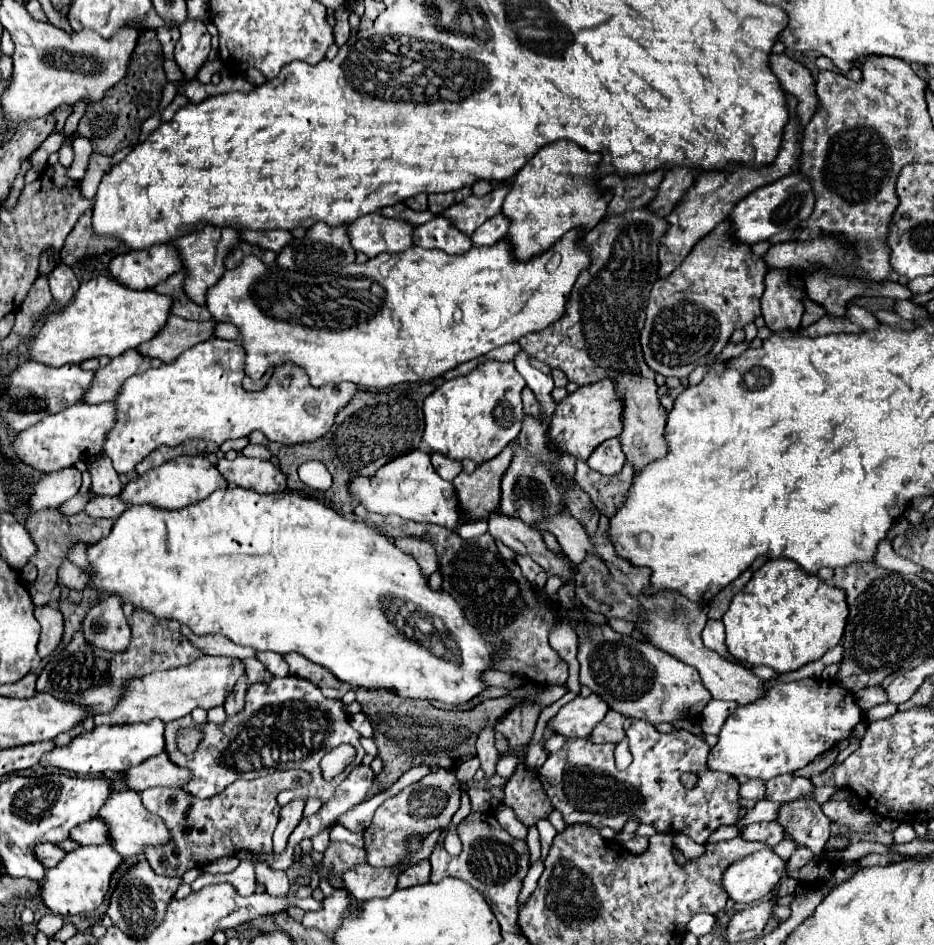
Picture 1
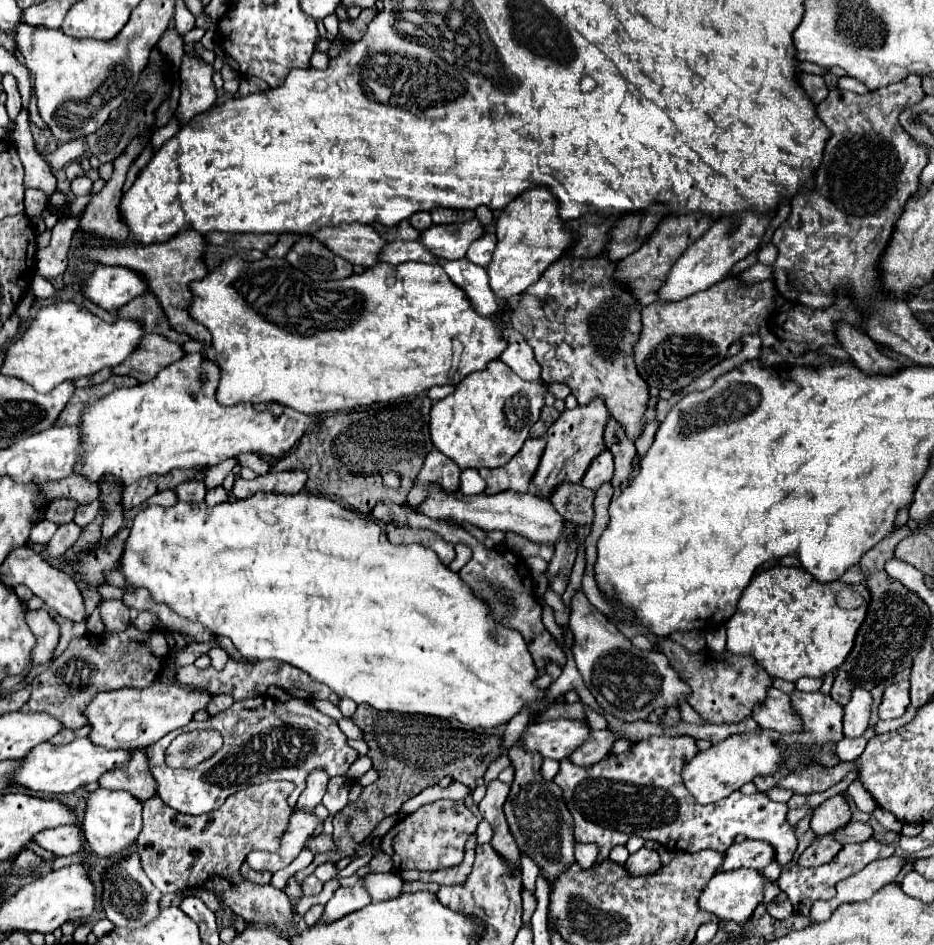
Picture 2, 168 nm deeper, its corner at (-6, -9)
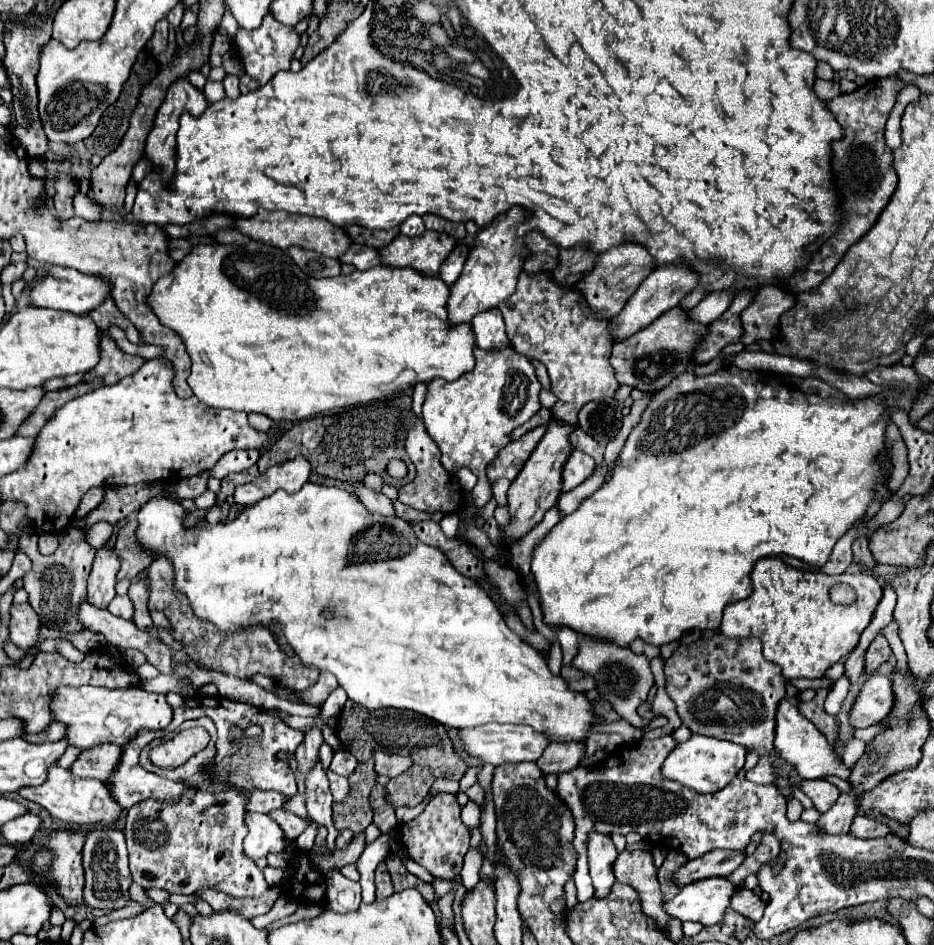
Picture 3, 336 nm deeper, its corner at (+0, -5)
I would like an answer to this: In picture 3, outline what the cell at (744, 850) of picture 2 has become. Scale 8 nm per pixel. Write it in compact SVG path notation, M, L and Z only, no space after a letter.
M713 849L711 853L705 853L699 859L687 861L677 873L675 881L679 885L689 885L699 879L707 877L727 877L731 875L741 863L745 861L743 851L731 851L731 849Z

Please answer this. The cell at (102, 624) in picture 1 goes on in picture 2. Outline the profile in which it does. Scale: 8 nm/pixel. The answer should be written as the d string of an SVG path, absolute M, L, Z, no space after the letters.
M109 599L109 601L101 601L99 605L101 609L101 619L103 619L103 625L109 629L109 631L115 631L115 633L121 633L127 629L129 625L129 607L123 603L123 601L117 601L117 599Z

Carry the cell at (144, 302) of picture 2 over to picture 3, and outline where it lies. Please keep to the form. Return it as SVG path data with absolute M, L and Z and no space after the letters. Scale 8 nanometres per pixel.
M107 297L97 309L93 309L87 315L95 321L95 325L101 331L107 331L107 327L113 323L113 325L119 325L127 333L127 339L131 343L143 345L143 341L139 341L139 331L135 329L135 325L131 325L131 321L127 321L127 317L123 317L123 313L119 313L119 309L115 309L115 301L111 301L111 297Z

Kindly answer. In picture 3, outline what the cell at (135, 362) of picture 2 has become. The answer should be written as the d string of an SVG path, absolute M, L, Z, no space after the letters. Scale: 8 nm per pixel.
M105 333L101 339L101 361L93 371L87 373L85 379L91 381L91 377L103 377L105 385L113 385L119 383L123 377L129 377L131 373L139 371L143 363L145 363L143 357L121 351L117 347L117 341Z

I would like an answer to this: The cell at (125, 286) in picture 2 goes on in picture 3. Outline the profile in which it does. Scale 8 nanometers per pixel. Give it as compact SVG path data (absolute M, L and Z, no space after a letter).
M51 267L51 271L41 281L35 283L31 291L31 305L85 315L91 309L97 309L109 295L111 295L111 287L107 285L107 281L99 281L99 277L87 277L85 273L79 273L75 269Z

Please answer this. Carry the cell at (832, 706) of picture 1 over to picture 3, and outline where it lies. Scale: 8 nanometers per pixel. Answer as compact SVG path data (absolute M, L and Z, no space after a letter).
M693 735L691 741L679 743L663 763L663 775L679 781L681 785L697 791L697 793L717 793L727 787L737 773L743 769L745 749L735 745L733 741L717 741L717 737L699 737Z

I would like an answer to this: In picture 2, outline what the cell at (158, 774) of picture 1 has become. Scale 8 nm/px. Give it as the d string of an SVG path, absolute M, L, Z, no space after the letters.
M133 751L125 765L119 765L117 769L105 773L105 777L99 777L99 785L113 791L129 791L139 801L147 801L155 793L153 777L149 777L149 767L143 751Z

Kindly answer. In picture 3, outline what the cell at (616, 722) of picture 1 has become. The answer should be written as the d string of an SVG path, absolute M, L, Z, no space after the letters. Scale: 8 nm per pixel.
M567 741L567 743L551 743L543 757L537 761L543 773L563 773L575 769L585 757L587 745L583 741Z

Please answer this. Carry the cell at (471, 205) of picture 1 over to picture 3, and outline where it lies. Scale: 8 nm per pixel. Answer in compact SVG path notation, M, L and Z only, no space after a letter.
M425 231L419 237L399 235L391 245L381 249L381 259L385 265L405 265L413 267L425 275L437 275L443 261L449 257L451 249L457 245L455 239L445 233Z

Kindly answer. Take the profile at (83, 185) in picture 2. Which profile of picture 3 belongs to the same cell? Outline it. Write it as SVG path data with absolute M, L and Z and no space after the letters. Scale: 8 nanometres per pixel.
M77 193L73 199L73 207L75 207L75 215L87 219L87 221L99 221L99 211L101 207L95 205L85 193Z

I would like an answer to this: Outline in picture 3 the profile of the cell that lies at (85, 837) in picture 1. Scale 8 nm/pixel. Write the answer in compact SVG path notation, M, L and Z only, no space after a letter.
M27 813L27 815L17 817L17 819L9 821L7 825L3 825L3 837L11 845L27 845L41 831L41 825L43 825L41 817Z

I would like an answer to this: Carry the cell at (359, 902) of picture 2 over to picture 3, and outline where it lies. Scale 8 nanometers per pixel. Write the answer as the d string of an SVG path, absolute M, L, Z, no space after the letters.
M381 835L371 845L367 845L361 857L357 859L357 869L361 875L359 885L363 889L363 903L375 901L375 869L381 861L387 859L387 855L389 855L389 837Z

